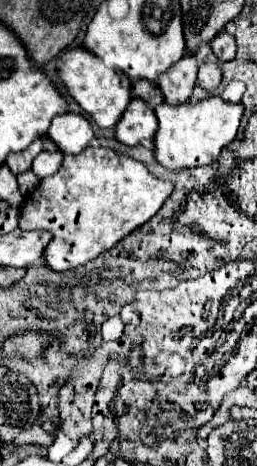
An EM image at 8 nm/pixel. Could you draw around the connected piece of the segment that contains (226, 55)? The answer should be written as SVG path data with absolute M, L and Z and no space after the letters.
M226 31L224 33L218 33L216 39L212 39L210 43L214 55L220 59L220 61L232 61L234 55L236 55L236 41L232 35L228 35Z

